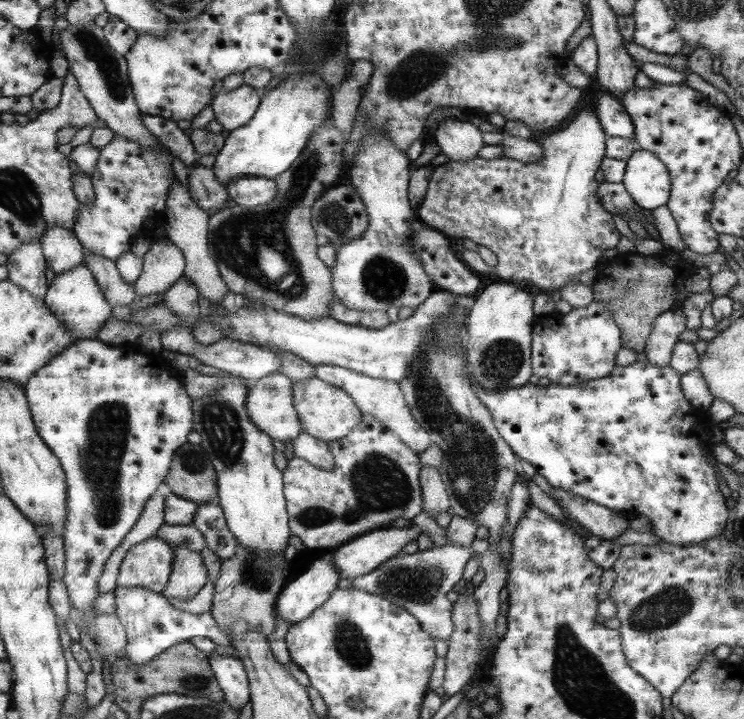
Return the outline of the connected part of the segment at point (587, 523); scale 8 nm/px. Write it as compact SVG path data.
M555 488L553 500L560 508L568 509L568 512L592 535L598 538L611 540L628 530L630 517L623 515L603 505L584 500L571 492Z

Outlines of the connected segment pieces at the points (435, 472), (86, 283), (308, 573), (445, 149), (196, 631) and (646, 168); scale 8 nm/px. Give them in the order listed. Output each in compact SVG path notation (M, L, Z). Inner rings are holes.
M423 465L419 475L423 487L423 511L435 518L438 513L450 510L448 491L437 467Z
M84 264L68 272L56 274L46 292L45 302L54 315L67 325L75 338L96 338L96 334L110 320L110 316L113 316L111 302L108 302L106 294L100 289L94 273Z
M324 552L324 558L312 560L312 566L298 572L298 576L289 579L285 588L276 597L275 610L278 617L282 617L293 625L301 620L307 619L319 607L322 607L331 594L338 589L338 581L341 578L339 568L330 556Z
M454 118L440 121L434 134L440 151L454 162L476 159L485 145L482 142L482 131L474 123L448 122L448 119Z
M117 586L116 616L120 619L127 634L125 650L135 664L146 664L161 652L178 643L190 641L194 636L210 638L216 645L231 646L227 633L221 630L214 620L211 611L204 614L190 614L185 610L174 608L162 593L142 587Z
M637 148L627 160L623 185L637 206L651 211L671 198L671 173L655 153Z

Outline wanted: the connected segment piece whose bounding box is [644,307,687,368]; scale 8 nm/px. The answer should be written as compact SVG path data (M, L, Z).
M681 307L664 311L662 315L658 316L644 351L648 362L655 365L656 368L668 366L671 362L674 346L679 341L678 336L686 329L686 317Z

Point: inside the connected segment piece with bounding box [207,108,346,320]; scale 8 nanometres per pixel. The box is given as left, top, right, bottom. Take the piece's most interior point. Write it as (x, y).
(269, 253)

